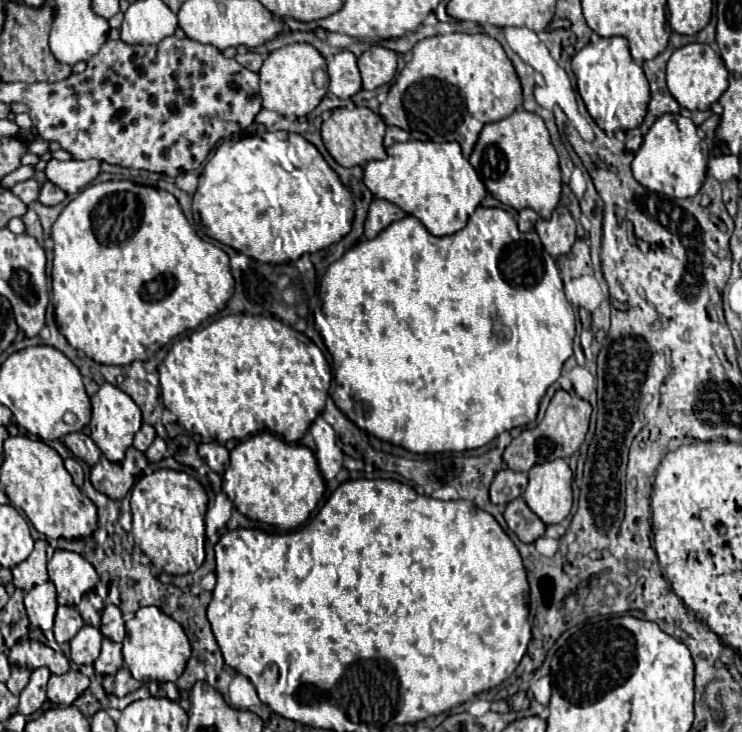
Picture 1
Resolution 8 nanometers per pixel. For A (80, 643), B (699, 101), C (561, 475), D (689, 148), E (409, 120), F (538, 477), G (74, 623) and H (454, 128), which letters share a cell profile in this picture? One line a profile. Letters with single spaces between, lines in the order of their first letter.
A
B
C F
D
E H
G

